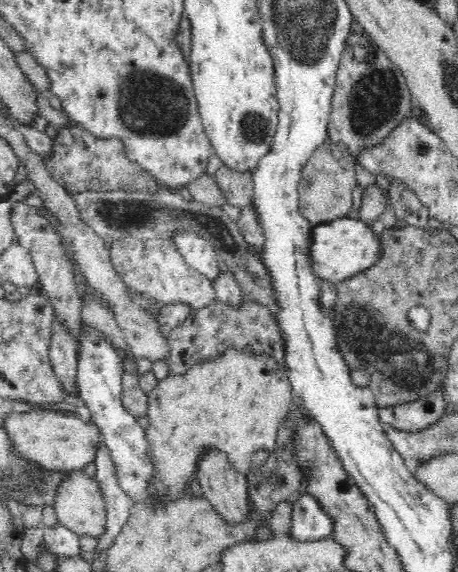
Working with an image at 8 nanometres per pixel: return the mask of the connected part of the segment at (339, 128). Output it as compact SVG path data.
M356 29L339 59L327 125L328 141L345 144L355 159L361 149L380 144L411 114L411 96L403 73L388 60L387 53Z

